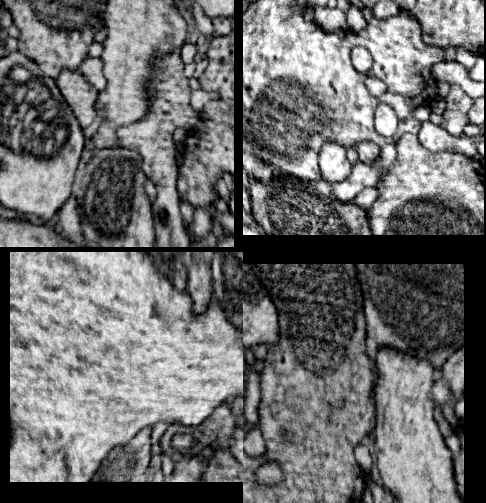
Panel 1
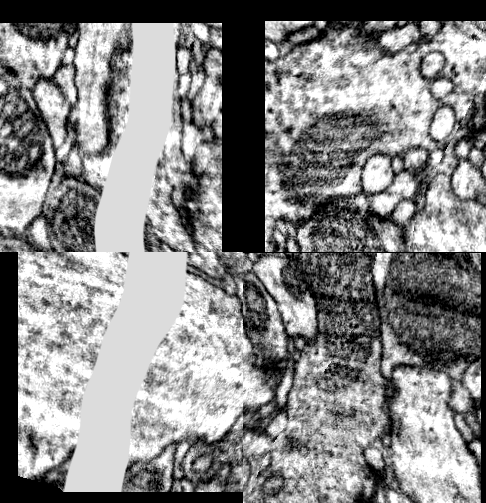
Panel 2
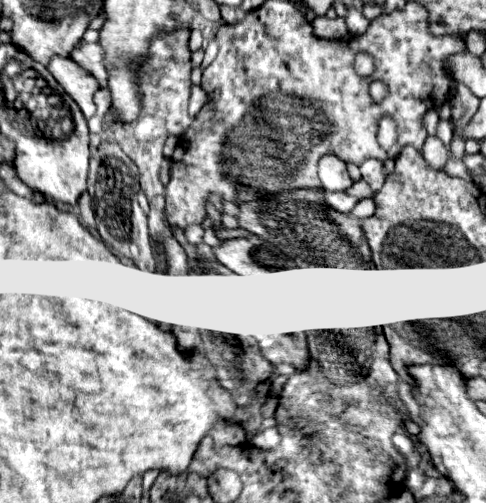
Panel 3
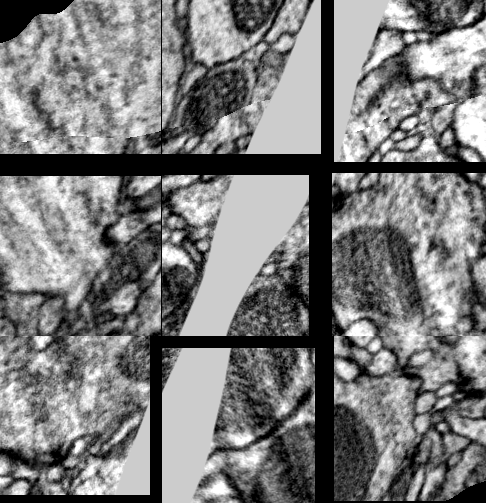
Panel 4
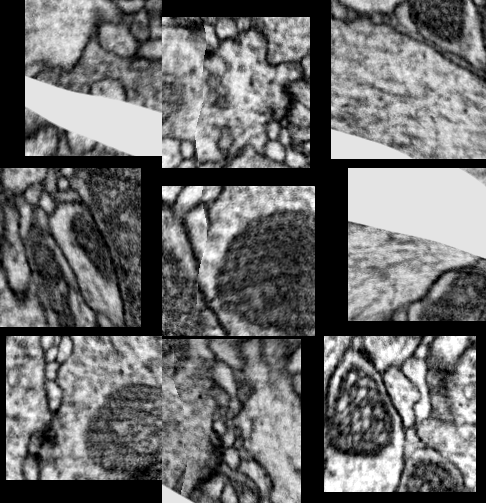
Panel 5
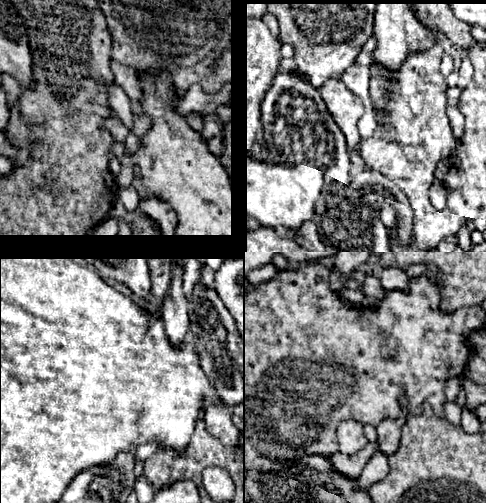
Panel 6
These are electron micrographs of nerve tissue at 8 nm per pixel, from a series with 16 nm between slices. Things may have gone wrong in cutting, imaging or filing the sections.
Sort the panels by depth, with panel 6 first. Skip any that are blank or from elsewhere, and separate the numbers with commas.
6, 5, 4, 3, 2, 1

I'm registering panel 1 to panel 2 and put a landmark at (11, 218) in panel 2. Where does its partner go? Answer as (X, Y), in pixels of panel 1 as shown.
(39, 203)

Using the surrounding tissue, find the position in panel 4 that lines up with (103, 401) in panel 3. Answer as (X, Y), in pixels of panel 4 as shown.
(31, 184)

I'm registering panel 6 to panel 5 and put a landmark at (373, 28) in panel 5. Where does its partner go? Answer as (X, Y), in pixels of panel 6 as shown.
(278, 241)

